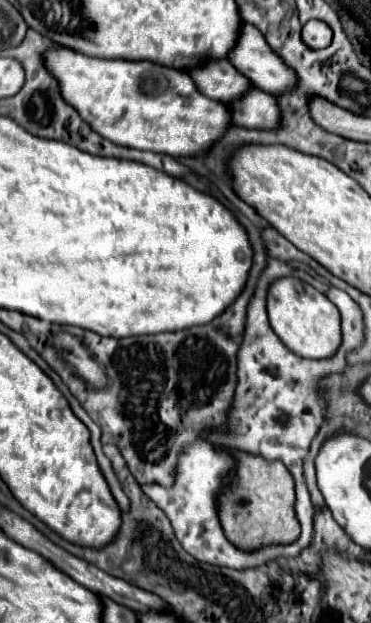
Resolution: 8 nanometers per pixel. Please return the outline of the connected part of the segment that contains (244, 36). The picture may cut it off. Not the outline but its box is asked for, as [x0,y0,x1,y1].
[227,23,297,95]

